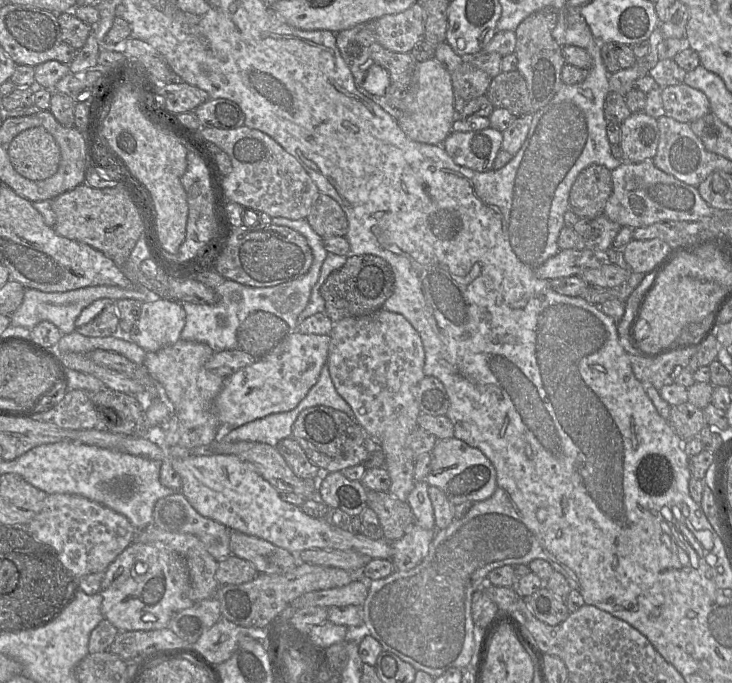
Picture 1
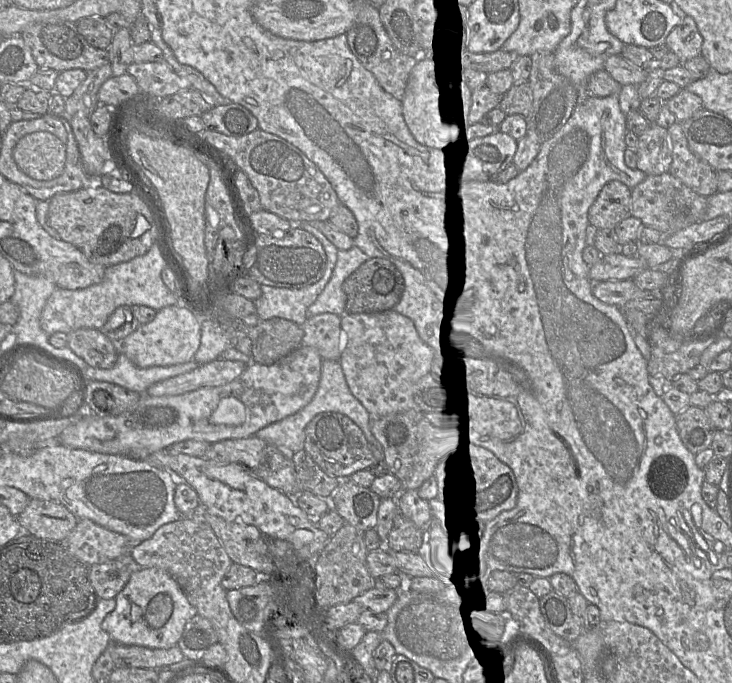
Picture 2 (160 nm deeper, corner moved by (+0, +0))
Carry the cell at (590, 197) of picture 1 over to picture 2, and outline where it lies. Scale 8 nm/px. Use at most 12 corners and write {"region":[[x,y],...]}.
{"region":[[603,186],[588,211],[590,225],[614,229],[631,216],[631,189]]}

